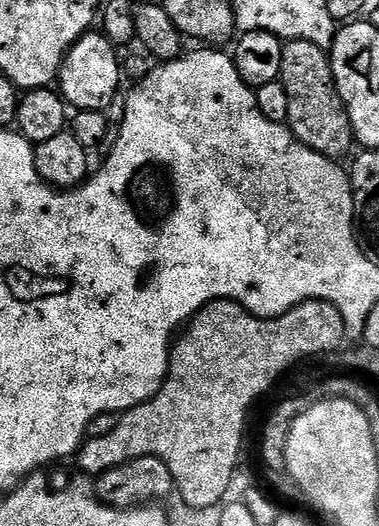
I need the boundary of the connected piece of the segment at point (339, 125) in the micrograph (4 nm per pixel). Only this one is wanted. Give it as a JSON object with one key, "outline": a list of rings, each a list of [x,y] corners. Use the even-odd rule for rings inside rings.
{"outline":[[[288,40],[281,54],[279,80],[289,94],[289,118],[286,125],[291,133],[317,154],[338,161],[356,143],[349,114],[337,94],[331,69],[331,57],[321,47],[304,40]]]}

